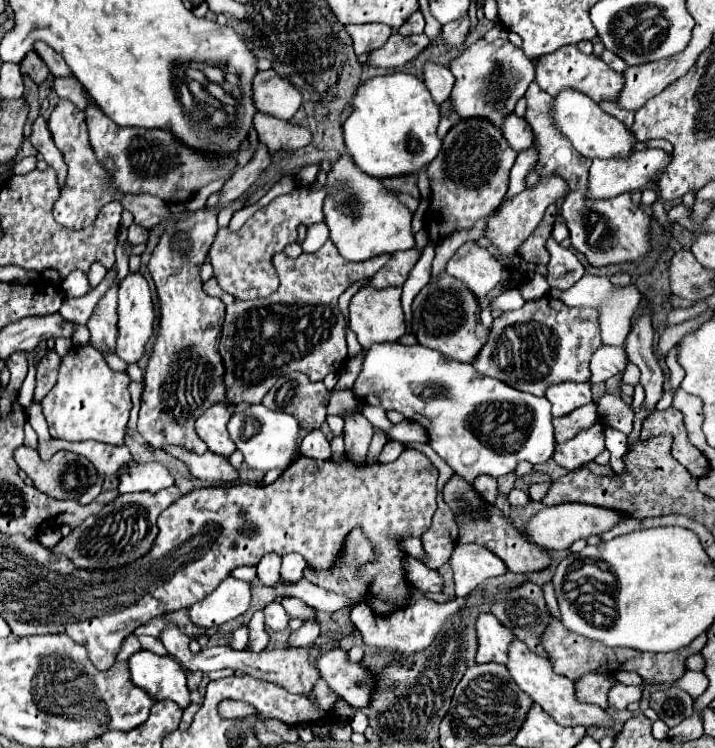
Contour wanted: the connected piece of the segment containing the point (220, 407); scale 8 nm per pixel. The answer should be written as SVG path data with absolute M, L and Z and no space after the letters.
M217 403L209 407L195 423L197 435L207 443L209 451L217 455L231 455L235 451L235 443L229 439L227 433L227 421L231 413L223 403Z

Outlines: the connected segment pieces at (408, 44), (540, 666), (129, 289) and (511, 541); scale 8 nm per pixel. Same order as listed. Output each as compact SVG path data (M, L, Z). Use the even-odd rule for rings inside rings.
M393 33L393 37L389 37L389 41L377 49L371 51L367 65L373 67L403 67L405 63L409 63L411 59L415 59L417 55L421 55L427 47L429 47L429 37L425 33L421 35L401 35L401 33Z
M515 639L509 647L509 663L507 669L511 673L511 677L515 679L515 683L537 703L541 705L541 709L545 713L549 713L559 725L583 725L583 727L603 727L609 729L613 727L613 719L607 715L607 711L603 711L597 705L589 705L589 703L579 703L575 699L575 685L571 679L559 675L553 671L553 665L547 657L541 657L533 651L527 649L527 645L523 645L523 641Z
M131 273L121 281L121 287L119 287L119 335L117 335L115 353L125 363L137 363L145 351L145 345L147 345L151 333L153 333L151 291L141 273Z
M453 475L453 479L445 485L443 497L445 497L445 503L453 509L455 517L457 517L459 543L477 543L477 545L487 547L489 551L499 555L505 561L505 565L509 567L509 571L513 571L513 573L535 573L535 571L543 571L549 567L551 557L547 555L547 551L543 553L543 549L529 543L527 537L523 537L511 521L501 517L501 513L495 505L489 505L487 501L483 501L475 493L475 489L467 481L463 481L459 475Z

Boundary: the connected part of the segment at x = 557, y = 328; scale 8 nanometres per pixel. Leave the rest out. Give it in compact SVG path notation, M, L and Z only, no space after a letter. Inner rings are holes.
M545 295L537 301L527 301L519 311L505 311L497 317L491 325L489 341L473 361L473 367L479 373L505 381L507 385L543 397L549 385L563 383L563 381L587 381L589 379L589 359L601 347L601 333L599 333L599 313L595 309L577 309L567 307L559 299Z

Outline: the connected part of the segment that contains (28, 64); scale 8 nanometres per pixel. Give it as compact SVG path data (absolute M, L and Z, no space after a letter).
M29 51L29 53L25 55L25 61L21 63L21 73L27 75L27 77L31 77L33 83L41 85L41 83L47 79L49 69L47 69L47 65L35 55L35 51Z

